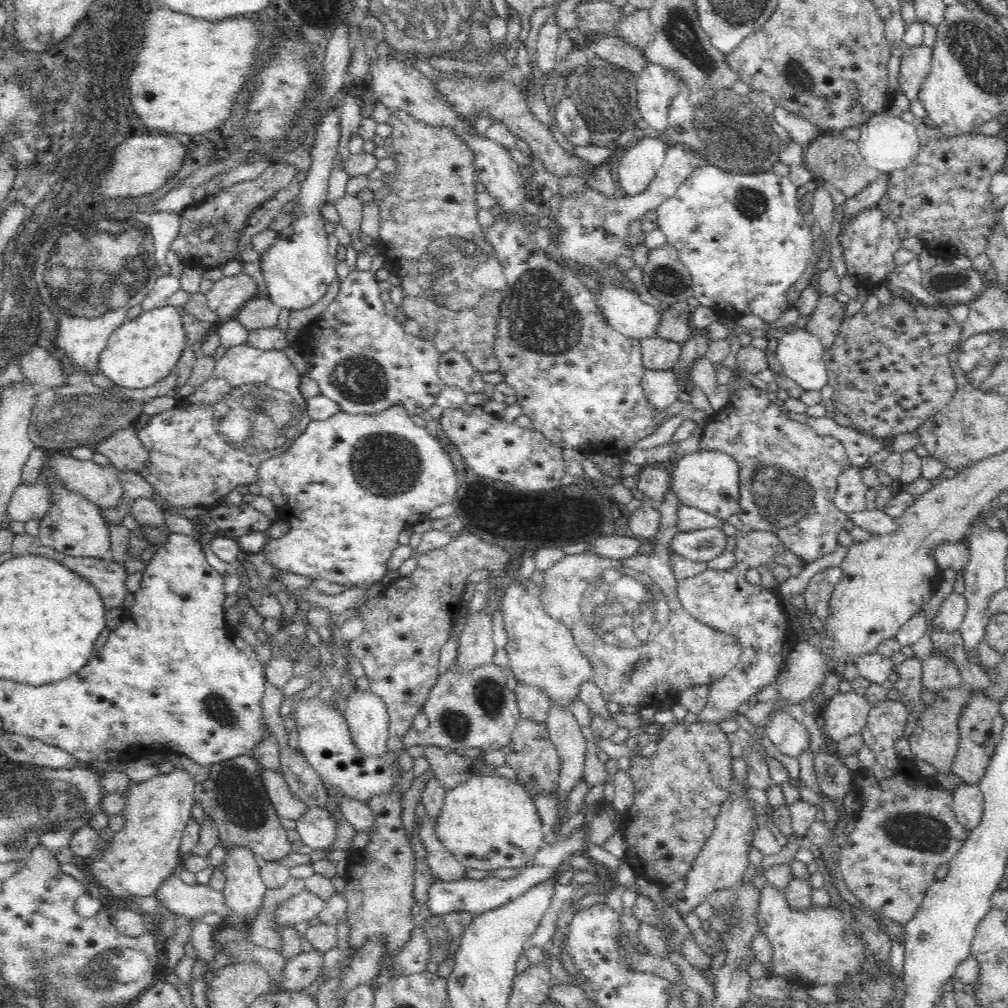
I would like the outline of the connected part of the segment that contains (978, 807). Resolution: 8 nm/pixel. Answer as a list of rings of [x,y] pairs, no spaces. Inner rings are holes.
[[[962,784],[952,793],[955,819],[971,831],[980,824],[983,817],[983,794],[979,784]]]

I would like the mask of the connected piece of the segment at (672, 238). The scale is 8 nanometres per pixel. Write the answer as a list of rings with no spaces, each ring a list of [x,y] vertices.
[[[706,164],[696,168],[676,194],[657,208],[656,223],[691,273],[693,297],[702,306],[723,307],[736,315],[752,312],[769,323],[790,308],[787,290],[800,280],[814,256],[813,232],[800,215],[796,202],[796,184],[786,176],[778,176],[773,171],[738,174]]]

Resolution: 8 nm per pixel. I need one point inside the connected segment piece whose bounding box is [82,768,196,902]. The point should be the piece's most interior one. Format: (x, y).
(145, 852)

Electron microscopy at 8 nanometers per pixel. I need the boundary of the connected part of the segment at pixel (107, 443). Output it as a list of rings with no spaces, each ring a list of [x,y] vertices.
[[[134,427],[117,430],[93,446],[93,450],[107,456],[119,473],[132,471],[139,474],[147,465],[149,456],[148,451],[137,437],[137,431]]]

